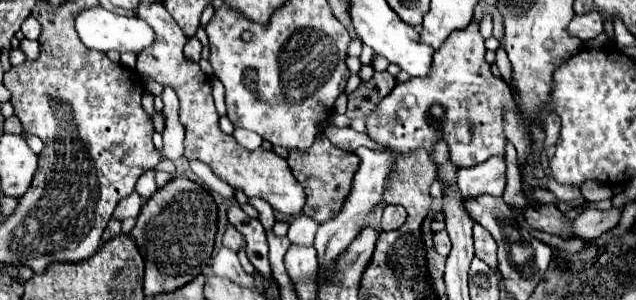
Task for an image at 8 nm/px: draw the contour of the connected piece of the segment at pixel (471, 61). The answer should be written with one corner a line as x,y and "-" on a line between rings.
472,21
466,29
460,29
448,37
438,53
434,53
430,73
426,77
412,77
406,83
398,83
380,105
366,117
366,135
392,153
416,153
424,149
432,155
434,145
438,141
446,141
450,151
450,161
456,167
474,167
492,155
504,155
508,137
504,133
504,113
506,107
514,109
510,87
494,77
490,71
490,63
486,61
484,37
478,31
478,23

